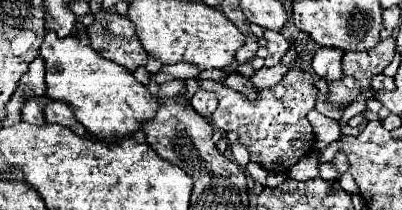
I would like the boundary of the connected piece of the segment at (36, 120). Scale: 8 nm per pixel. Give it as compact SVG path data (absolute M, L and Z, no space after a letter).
M33 97L33 101L25 101L25 105L21 107L21 117L23 121L27 123L33 123L33 125L45 125L45 119L43 119L43 105L45 105L47 97Z

